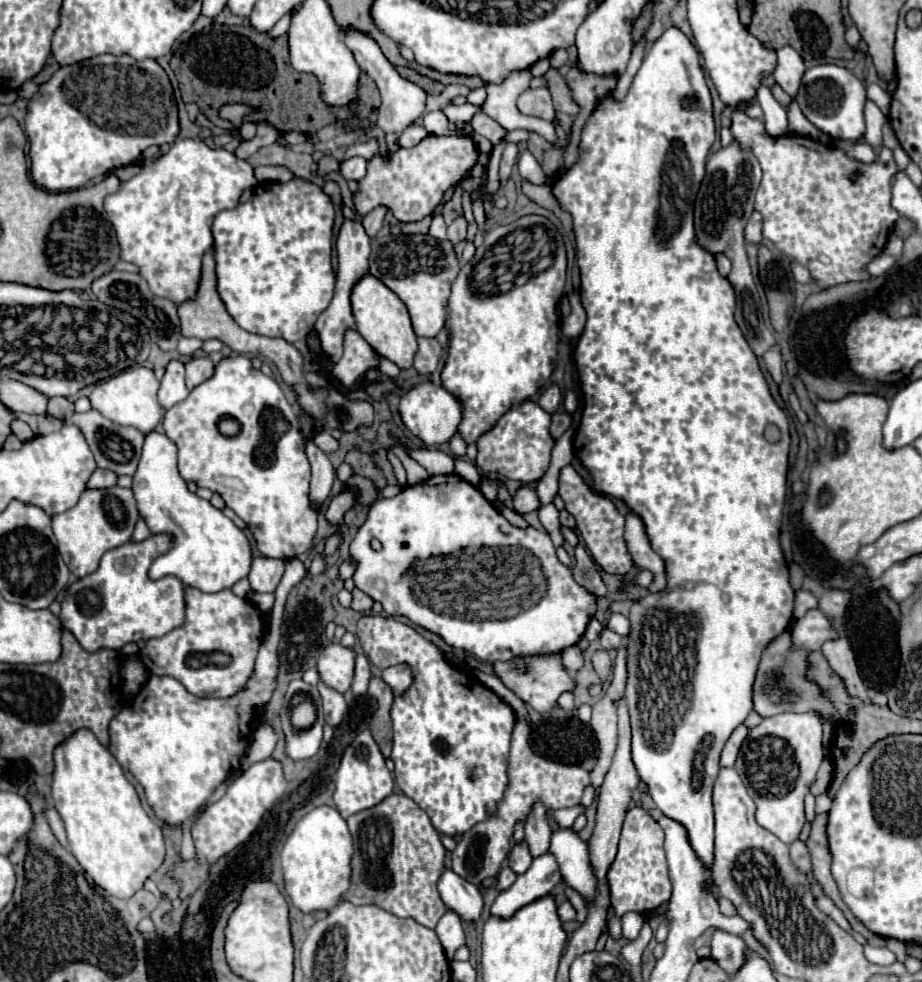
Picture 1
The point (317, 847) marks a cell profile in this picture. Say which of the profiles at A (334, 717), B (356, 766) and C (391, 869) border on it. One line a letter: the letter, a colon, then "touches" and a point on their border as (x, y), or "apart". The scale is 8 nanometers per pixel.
A: apart
B: touches (339, 813)
C: touches (351, 857)

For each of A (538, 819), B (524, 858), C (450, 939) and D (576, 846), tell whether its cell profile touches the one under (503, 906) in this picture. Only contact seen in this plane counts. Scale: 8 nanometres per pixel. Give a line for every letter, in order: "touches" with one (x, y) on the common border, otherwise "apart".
A: touches (541, 855)
B: touches (527, 869)
C: apart
D: touches (556, 864)

